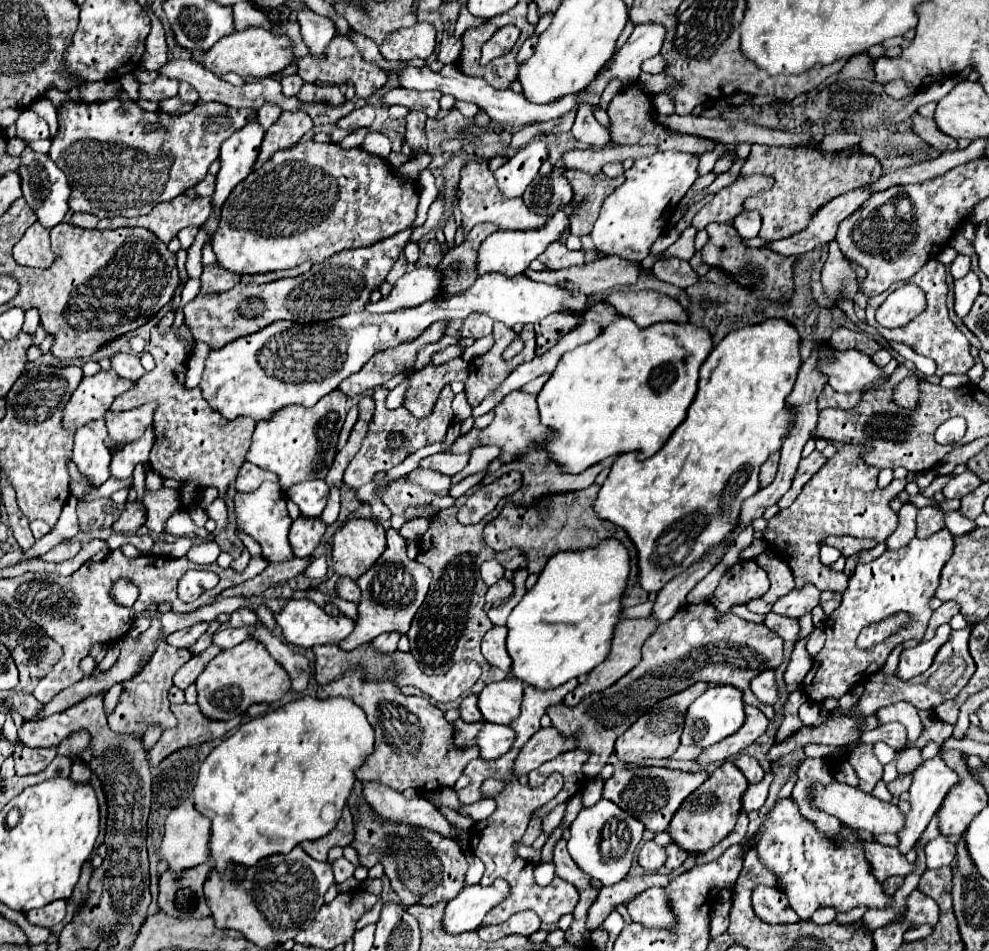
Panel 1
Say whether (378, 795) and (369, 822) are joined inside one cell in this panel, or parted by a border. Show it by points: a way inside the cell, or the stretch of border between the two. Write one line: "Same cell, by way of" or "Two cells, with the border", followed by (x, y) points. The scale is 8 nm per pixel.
Two cells, with the border (367, 804), (384, 820), (431, 830), (448, 838)

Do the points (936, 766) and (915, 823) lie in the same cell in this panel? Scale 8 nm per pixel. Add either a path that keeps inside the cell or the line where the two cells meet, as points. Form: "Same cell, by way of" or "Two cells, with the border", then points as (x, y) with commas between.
Same cell, by way of (915, 817)

